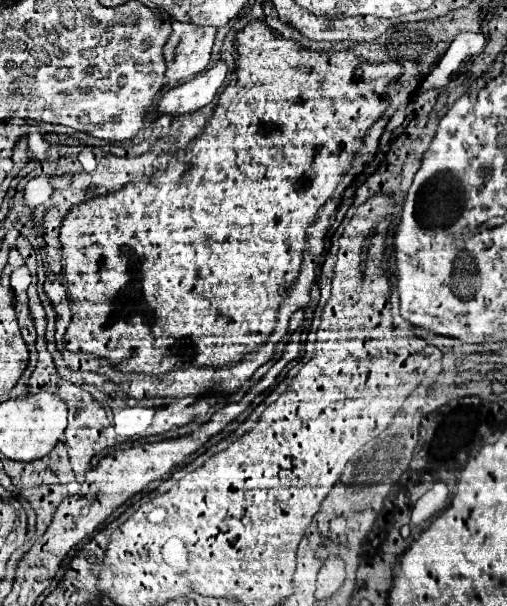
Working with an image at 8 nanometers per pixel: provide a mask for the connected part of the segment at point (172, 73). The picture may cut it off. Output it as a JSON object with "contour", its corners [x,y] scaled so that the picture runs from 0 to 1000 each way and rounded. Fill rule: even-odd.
{"contour":[[[341,36],[329,73],[321,76],[325,92],[325,125],[333,139],[361,135],[365,129],[381,129],[408,116],[416,79],[424,66],[420,43],[389,43]]]}

